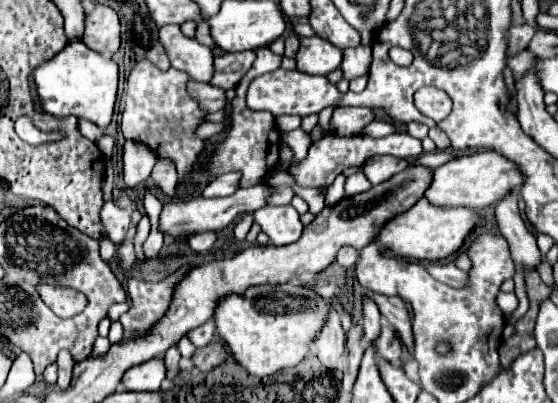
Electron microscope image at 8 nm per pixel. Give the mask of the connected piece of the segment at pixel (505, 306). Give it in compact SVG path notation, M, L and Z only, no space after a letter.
M500 291L498 293L498 306L500 306L500 310L502 310L504 314L510 314L512 310L516 310L518 307L518 300L514 292L505 293Z

